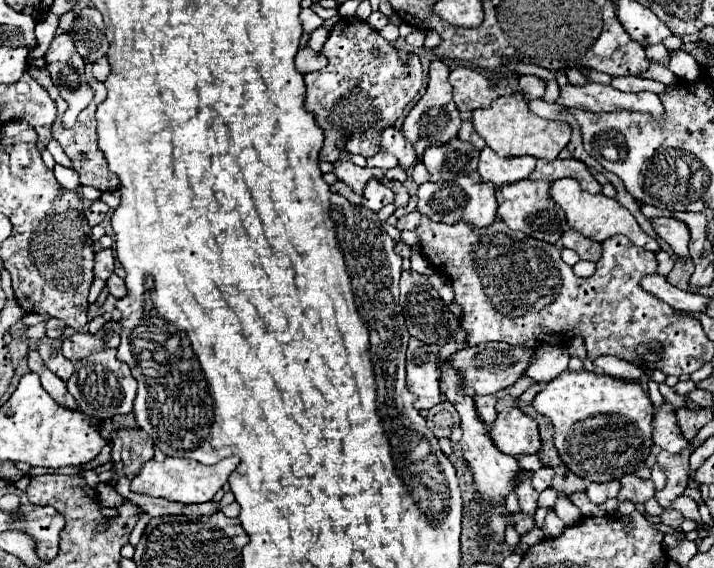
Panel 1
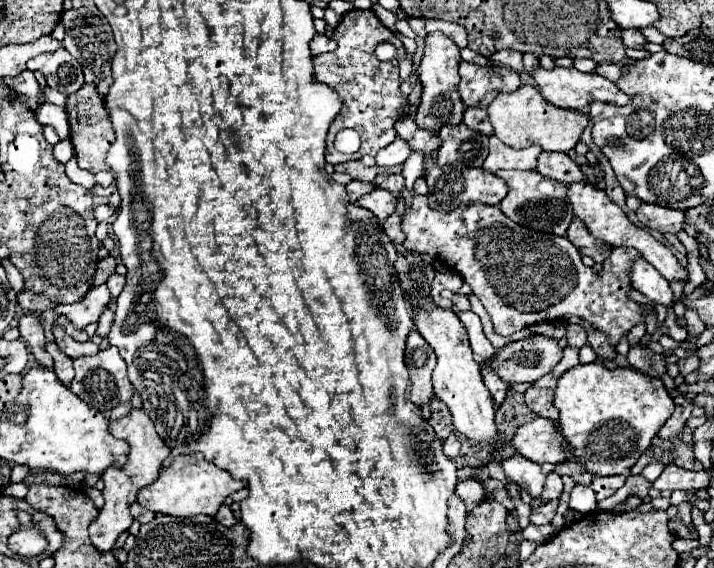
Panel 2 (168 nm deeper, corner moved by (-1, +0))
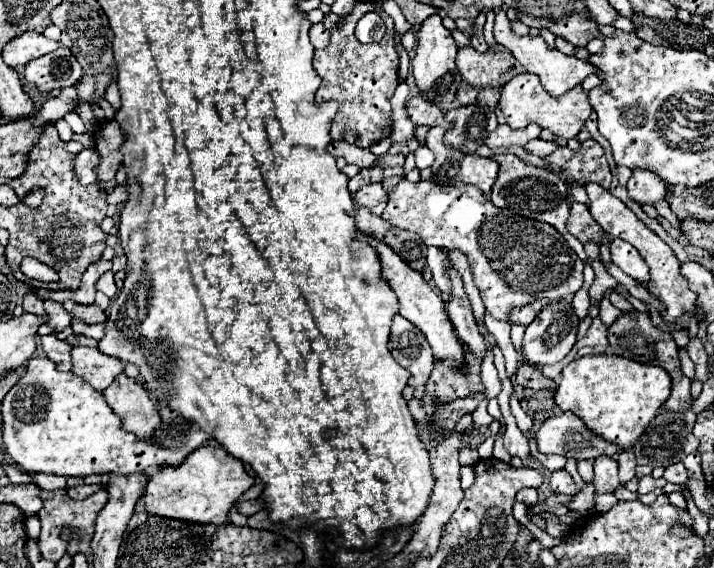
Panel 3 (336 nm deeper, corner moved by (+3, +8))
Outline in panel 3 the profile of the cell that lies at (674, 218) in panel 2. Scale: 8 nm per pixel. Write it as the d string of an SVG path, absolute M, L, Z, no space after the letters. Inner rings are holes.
M635 169L631 179L627 181L627 191L631 195L631 199L635 199L637 203L655 203L665 199L667 195L667 185L663 183L663 179L647 169Z

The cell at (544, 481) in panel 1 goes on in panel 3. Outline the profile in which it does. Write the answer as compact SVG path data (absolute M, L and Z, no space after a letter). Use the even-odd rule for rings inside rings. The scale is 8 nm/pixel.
M559 469L559 471L553 471L553 473L551 473L549 487L551 487L555 493L563 493L563 495L577 495L577 493L579 493L579 487L573 483L571 475L569 475L565 469Z

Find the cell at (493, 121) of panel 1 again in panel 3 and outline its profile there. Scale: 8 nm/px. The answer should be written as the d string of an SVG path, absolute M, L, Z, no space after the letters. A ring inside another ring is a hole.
M533 73L515 75L509 83L505 83L503 91L501 91L499 105L501 105L501 111L507 119L507 125L511 125L511 129L521 129L521 127L527 127L529 123L537 123L539 127L549 129L555 135L565 137L565 139L577 137L577 133L583 129L583 123L589 119L589 115L593 111L593 107L589 105L587 93L583 91L581 85L577 85L575 89L567 91L561 97L551 97L543 89L539 77L535 77Z

